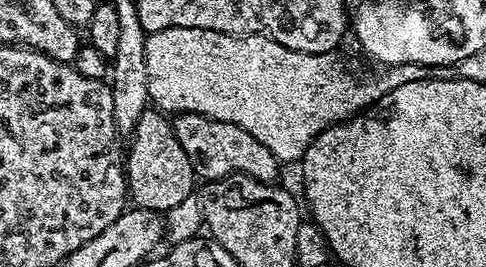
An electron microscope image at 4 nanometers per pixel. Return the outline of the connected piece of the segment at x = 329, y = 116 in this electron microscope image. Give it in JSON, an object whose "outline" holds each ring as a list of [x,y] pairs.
{"outline":[[[171,27],[170,29],[162,29],[161,31],[153,31],[145,38],[144,49],[146,51],[146,77],[148,78],[148,98],[161,112],[164,113],[198,113],[205,115],[210,119],[218,121],[226,121],[230,125],[238,125],[242,129],[246,129],[246,133],[250,133],[250,137],[258,137],[258,141],[262,141],[262,145],[266,145],[266,149],[270,149],[270,153],[274,153],[274,157],[279,159],[281,164],[295,164],[304,158],[306,149],[312,142],[320,136],[327,127],[332,127],[335,123],[345,123],[348,119],[353,119],[360,112],[368,110],[372,104],[377,103],[382,97],[386,97],[386,93],[390,93],[394,89],[398,89],[398,85],[406,85],[410,81],[422,81],[423,79],[446,79],[449,78],[450,71],[446,67],[423,67],[422,65],[414,65],[413,63],[403,63],[397,67],[388,67],[381,75],[359,75],[356,71],[351,71],[342,60],[339,54],[329,53],[326,55],[315,55],[314,53],[302,53],[294,49],[286,49],[286,45],[278,45],[278,41],[274,41],[268,35],[227,35],[226,33],[218,33],[210,29],[190,29],[189,27]]]}

